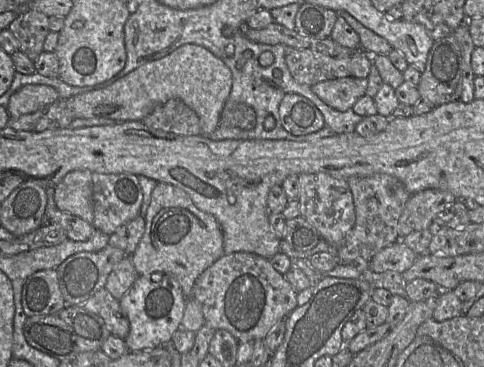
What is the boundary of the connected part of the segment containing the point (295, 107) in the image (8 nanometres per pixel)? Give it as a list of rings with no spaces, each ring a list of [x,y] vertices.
[[[286,93],[279,105],[279,116],[283,128],[292,135],[306,135],[325,126],[318,108],[307,98]]]

